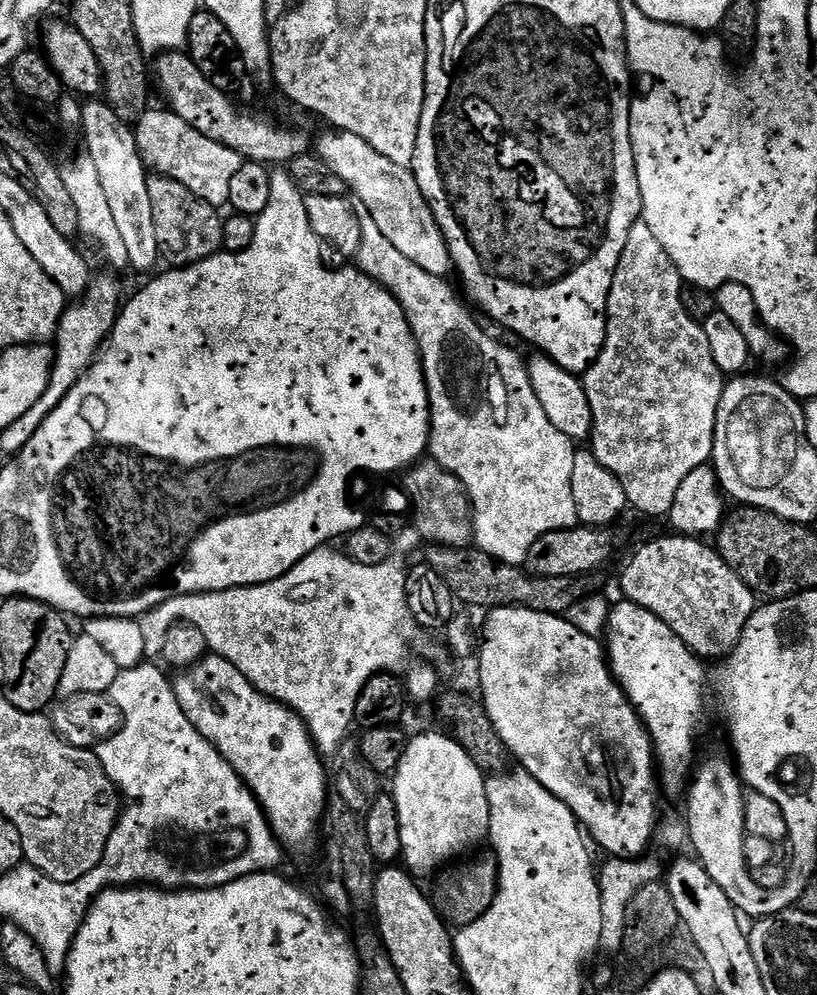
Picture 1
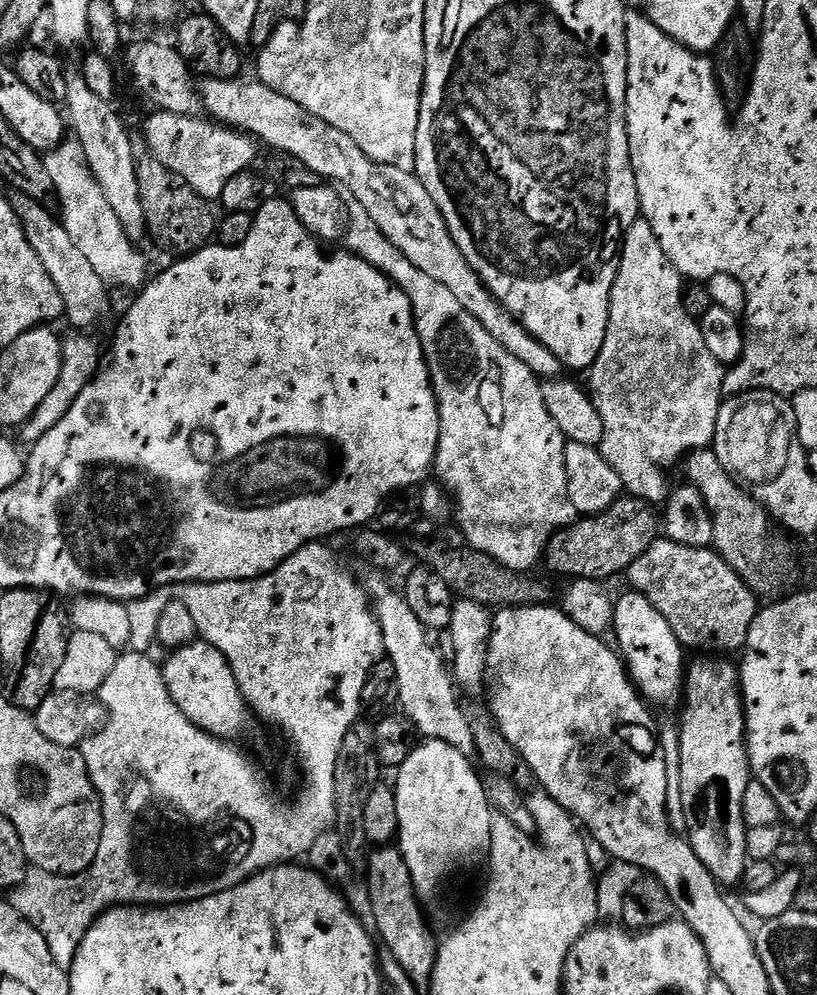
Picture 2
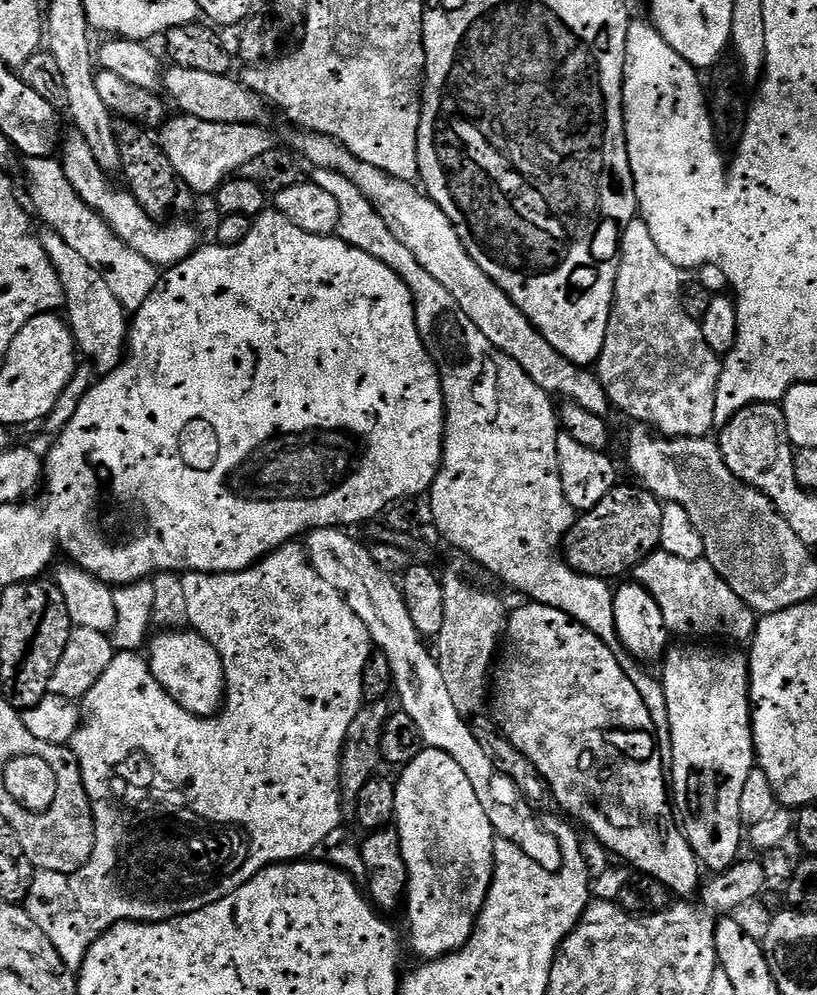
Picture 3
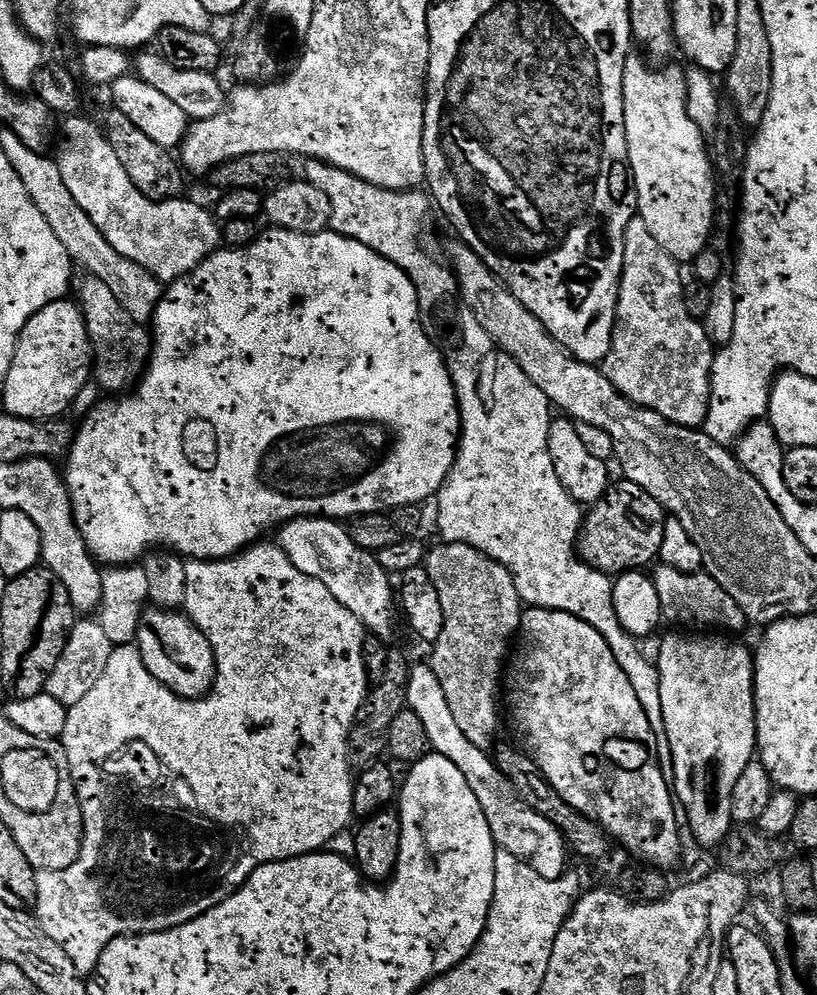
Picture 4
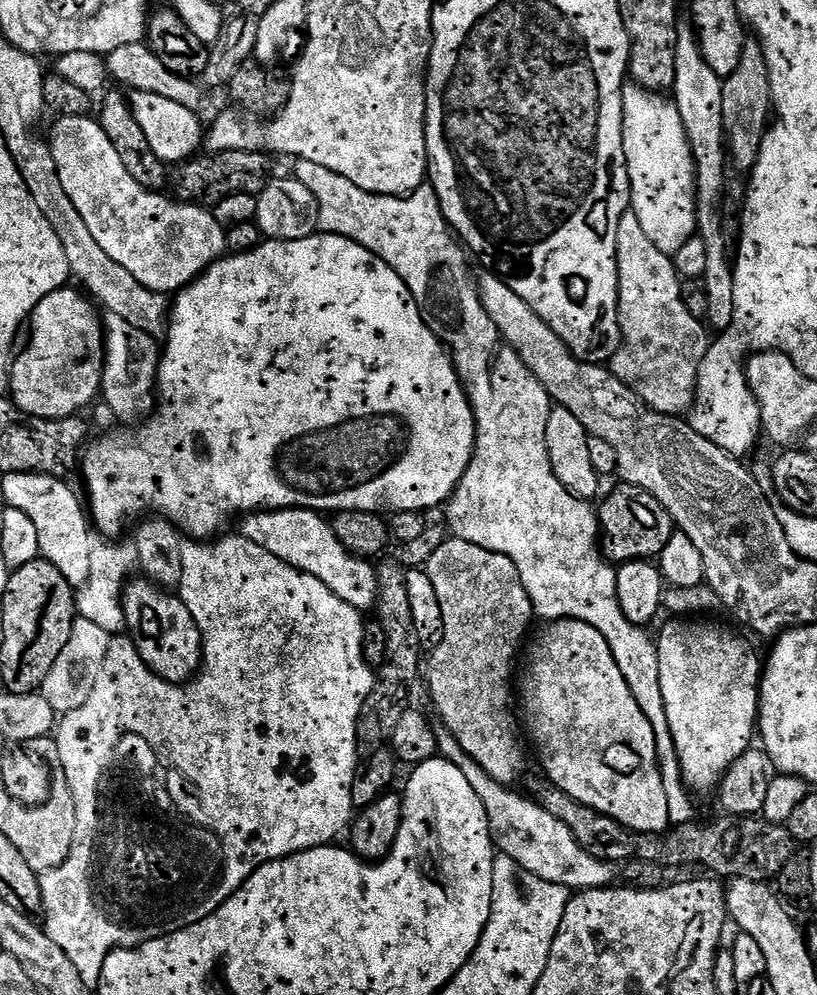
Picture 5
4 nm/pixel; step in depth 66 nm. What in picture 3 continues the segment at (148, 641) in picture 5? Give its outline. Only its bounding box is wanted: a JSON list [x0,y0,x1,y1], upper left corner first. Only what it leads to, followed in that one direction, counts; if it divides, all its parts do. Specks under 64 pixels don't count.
[146,630,226,716]

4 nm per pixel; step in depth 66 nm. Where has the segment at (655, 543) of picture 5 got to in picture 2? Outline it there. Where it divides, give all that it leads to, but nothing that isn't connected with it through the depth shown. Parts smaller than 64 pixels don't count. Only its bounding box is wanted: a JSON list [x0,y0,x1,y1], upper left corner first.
[542,494,661,582]

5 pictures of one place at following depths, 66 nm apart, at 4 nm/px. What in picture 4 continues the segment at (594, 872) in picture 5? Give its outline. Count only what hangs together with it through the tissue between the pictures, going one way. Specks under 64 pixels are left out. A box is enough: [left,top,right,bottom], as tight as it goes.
[407,663,570,880]

